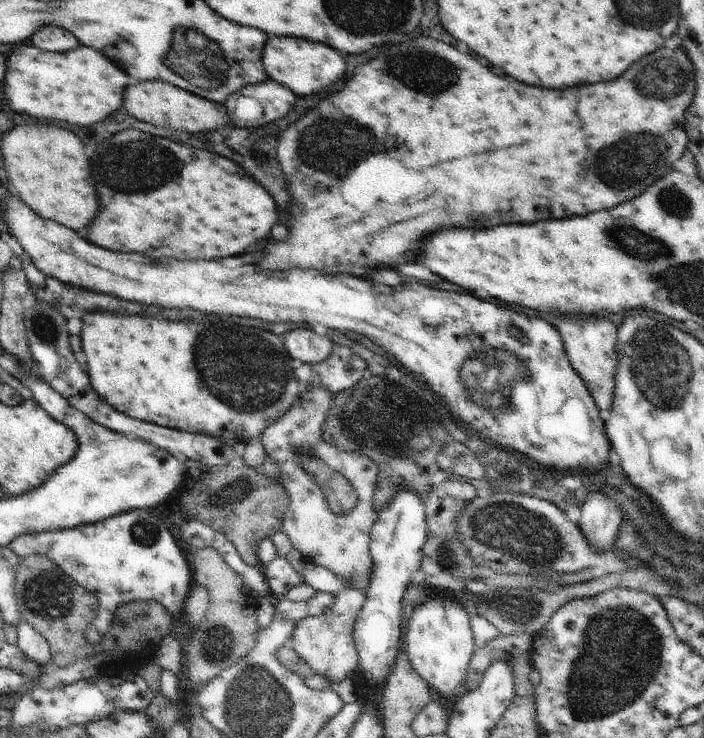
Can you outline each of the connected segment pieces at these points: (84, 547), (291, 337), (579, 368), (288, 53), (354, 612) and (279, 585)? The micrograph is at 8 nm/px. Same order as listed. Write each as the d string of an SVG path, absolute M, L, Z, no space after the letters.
M138 509L76 528L20 534L9 548L20 559L33 553L48 556L77 584L93 594L118 594L124 602L158 602L176 620L194 584L191 566L174 537L156 514Z
M294 330L284 336L284 346L292 359L301 360L304 364L319 364L331 355L334 344L312 330Z
M566 316L566 318L560 320L558 330L564 341L564 348L570 361L570 366L572 366L576 374L586 383L600 412L606 415L611 410L615 399L615 380L619 363L616 354L619 332L616 332L616 326L610 324L608 320L598 320L598 318L584 320L584 318Z
M271 35L263 52L263 63L270 79L287 86L296 96L310 96L322 92L340 80L346 72L346 57L340 51L322 43L300 37Z
M350 587L342 589L339 593L335 594L335 599L326 612L322 612L320 615L308 616L304 620L300 620L296 624L294 634L292 634L292 637L286 643L286 646L292 648L304 662L310 664L314 675L324 676L328 682L331 682L330 689L334 689L332 688L332 684L338 684L345 678L352 676L352 672L358 666L357 650L354 640L354 625L365 600L365 593L358 589Z
M278 554L270 564L261 567L274 600L283 598L294 586L304 582L302 574L296 572L281 554Z

